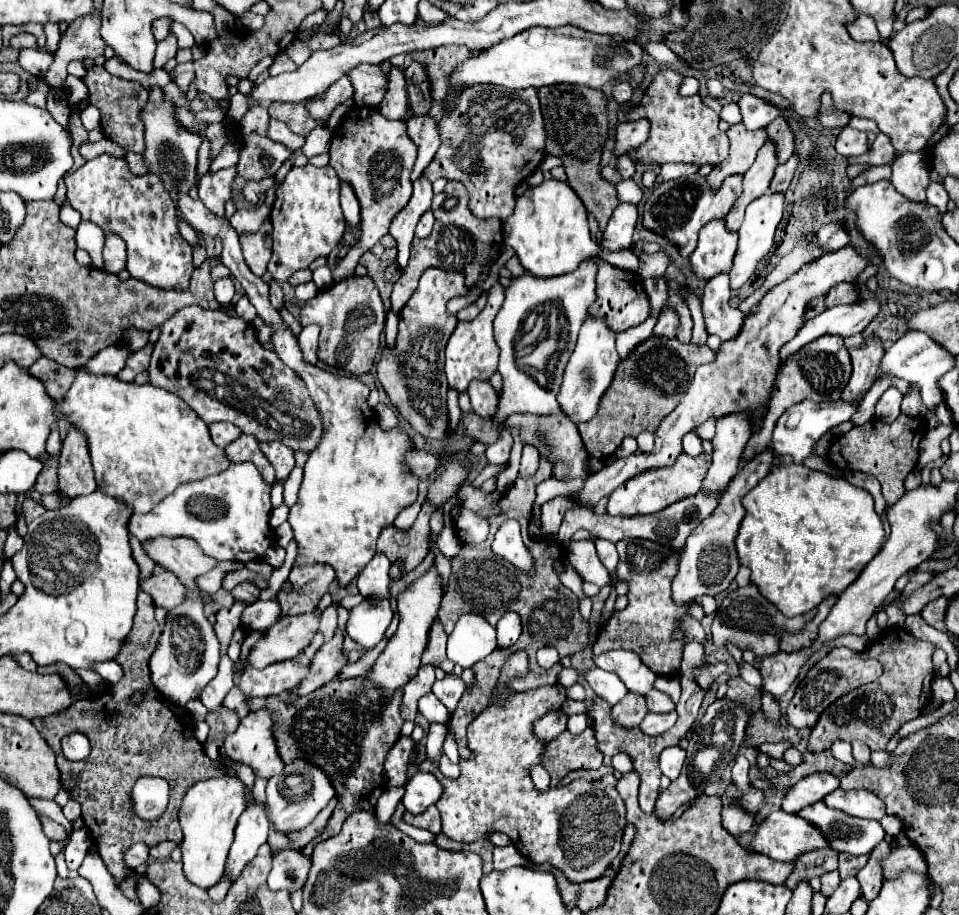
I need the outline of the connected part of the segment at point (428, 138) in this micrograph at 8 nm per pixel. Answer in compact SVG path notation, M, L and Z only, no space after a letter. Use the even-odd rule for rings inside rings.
M413 115L409 117L409 137L413 137L413 141L419 145L419 157L413 167L413 181L415 181L421 177L423 169L431 163L441 145L439 123L431 115Z

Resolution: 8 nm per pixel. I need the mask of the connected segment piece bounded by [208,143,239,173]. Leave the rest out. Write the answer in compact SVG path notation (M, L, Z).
M226 143L218 156L212 162L208 172L219 171L222 168L228 168L236 165L239 160L239 151L230 143Z

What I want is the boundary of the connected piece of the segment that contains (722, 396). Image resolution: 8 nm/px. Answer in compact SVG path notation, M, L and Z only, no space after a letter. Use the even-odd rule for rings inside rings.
M843 247L835 253L825 253L823 257L803 265L795 275L791 275L787 281L775 285L757 305L757 311L745 317L745 323L741 331L729 339L723 341L721 349L715 353L715 361L705 363L697 367L693 383L685 391L679 405L661 421L659 429L655 431L655 449L651 453L639 453L631 455L627 459L617 459L611 465L603 467L599 473L591 475L591 479L585 479L585 485L581 491L577 491L575 497L555 497L541 505L541 535L547 539L555 539L563 515L577 507L587 505L595 507L603 497L607 497L613 489L617 489L625 479L647 471L649 467L667 467L673 465L677 455L681 453L681 439L685 433L693 431L697 425L701 425L709 417L721 417L727 413L737 411L751 411L755 415L755 429L761 427L761 417L765 415L767 401L769 401L769 389L775 381L777 371L777 351L783 343L795 337L795 333L805 323L805 313L809 307L809 301L825 295L829 287L849 281L855 283L857 275L865 269L865 259L859 257L853 247Z

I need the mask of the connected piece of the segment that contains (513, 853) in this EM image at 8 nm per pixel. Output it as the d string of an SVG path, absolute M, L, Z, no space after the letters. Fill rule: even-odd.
M515 845L493 849L493 867L497 871L503 871L503 869L509 869L515 865L527 865L527 859L517 851Z

